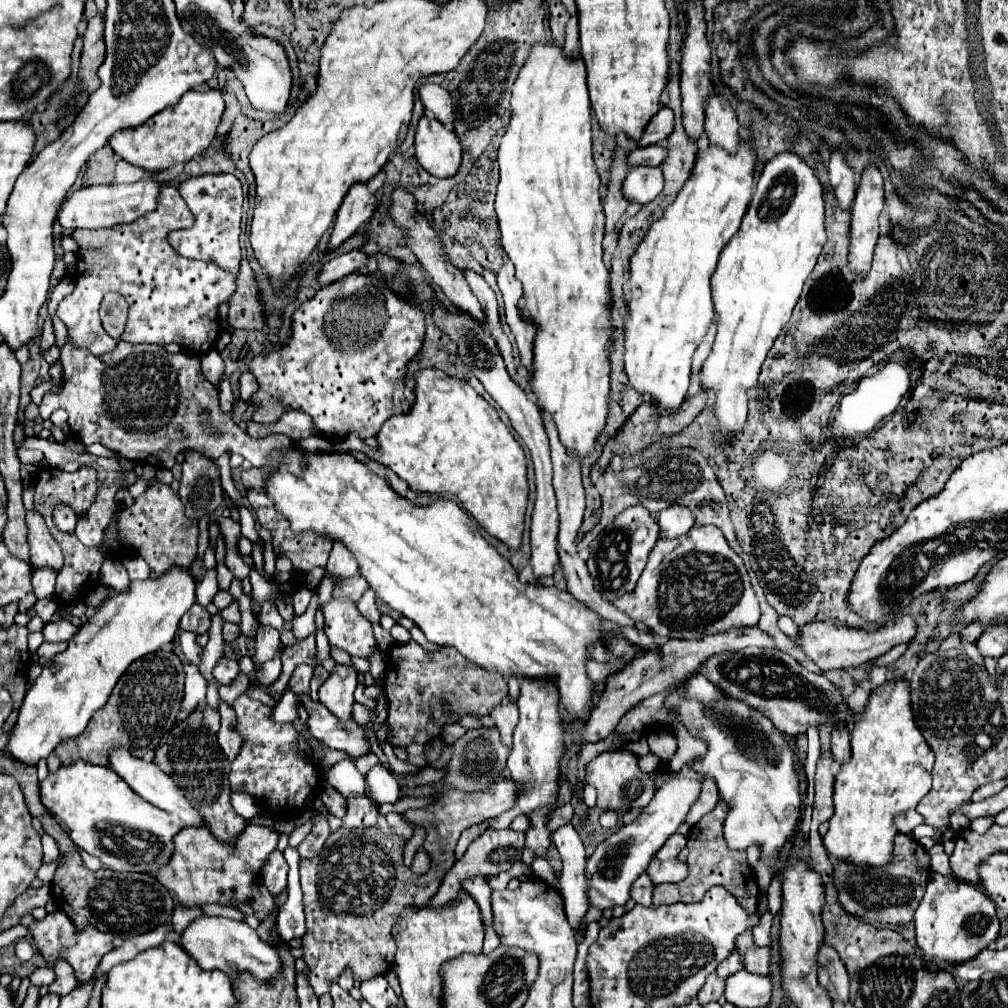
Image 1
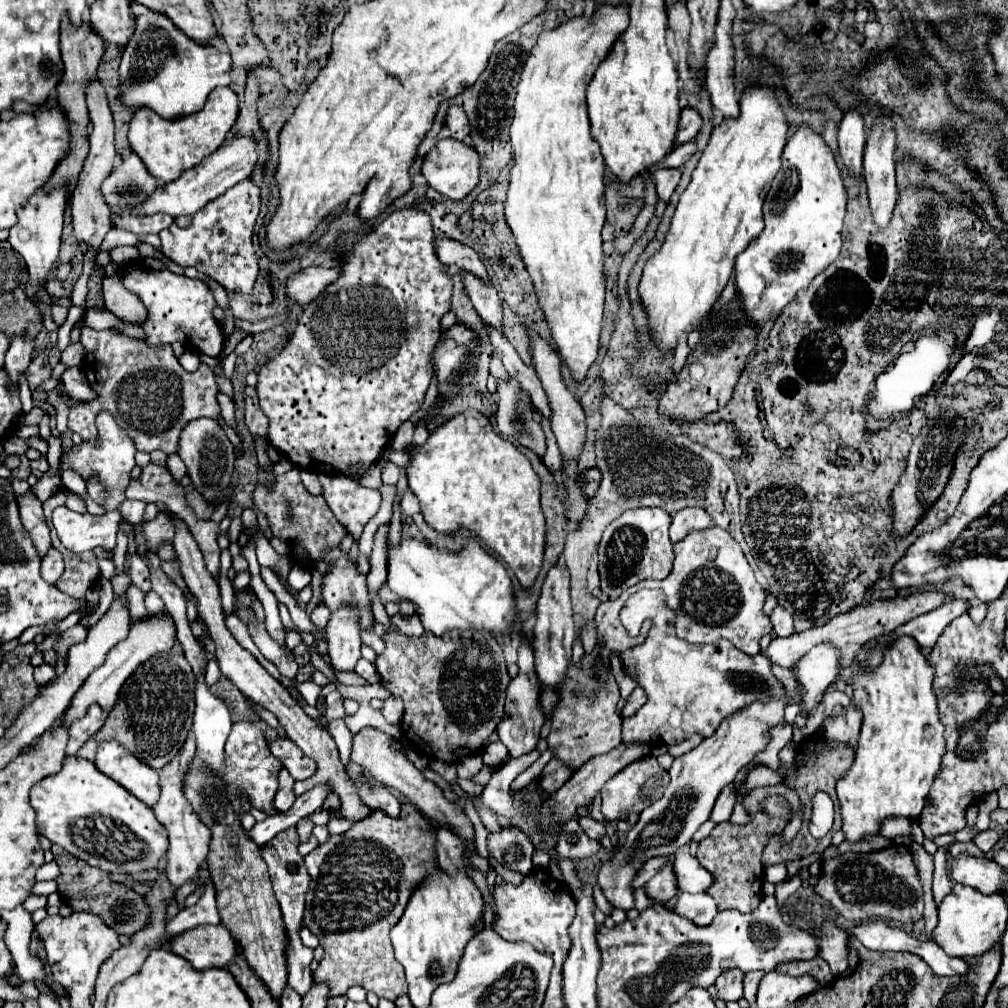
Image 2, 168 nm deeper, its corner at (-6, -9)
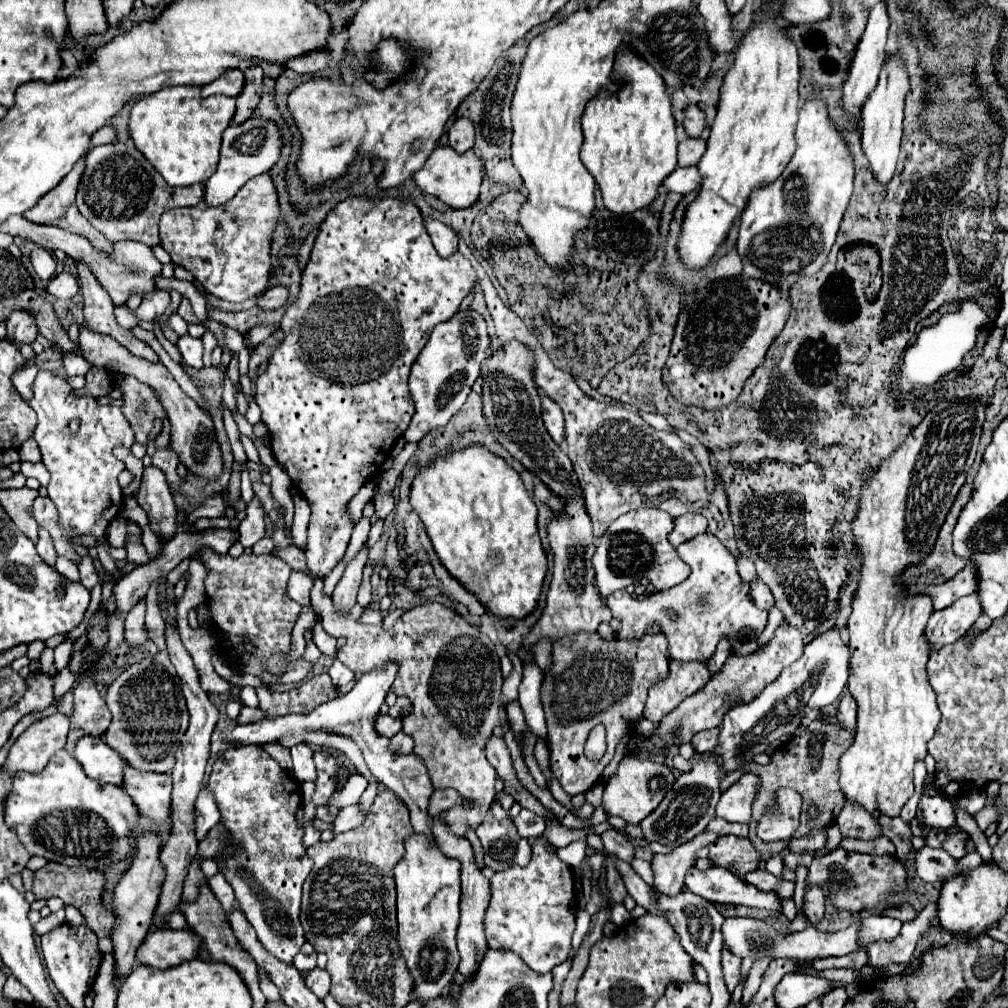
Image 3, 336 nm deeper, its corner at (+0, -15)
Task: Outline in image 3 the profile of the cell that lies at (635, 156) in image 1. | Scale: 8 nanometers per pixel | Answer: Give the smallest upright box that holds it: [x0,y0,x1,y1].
[678,138,706,166]

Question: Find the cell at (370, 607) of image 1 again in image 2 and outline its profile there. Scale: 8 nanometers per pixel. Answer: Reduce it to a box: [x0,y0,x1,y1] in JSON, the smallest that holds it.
[368,526,386,594]

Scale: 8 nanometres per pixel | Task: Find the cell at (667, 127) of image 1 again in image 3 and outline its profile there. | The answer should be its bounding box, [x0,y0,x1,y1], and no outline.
[684,104,706,136]

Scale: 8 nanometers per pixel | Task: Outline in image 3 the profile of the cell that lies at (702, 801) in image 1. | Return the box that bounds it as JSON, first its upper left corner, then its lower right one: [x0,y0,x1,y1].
[716,772,760,824]

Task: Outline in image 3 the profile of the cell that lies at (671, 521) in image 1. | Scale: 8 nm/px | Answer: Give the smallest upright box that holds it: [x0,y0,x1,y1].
[670,514,708,546]

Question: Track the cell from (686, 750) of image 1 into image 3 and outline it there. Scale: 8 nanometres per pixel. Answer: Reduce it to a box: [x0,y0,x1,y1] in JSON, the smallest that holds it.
[646,662,710,722]

